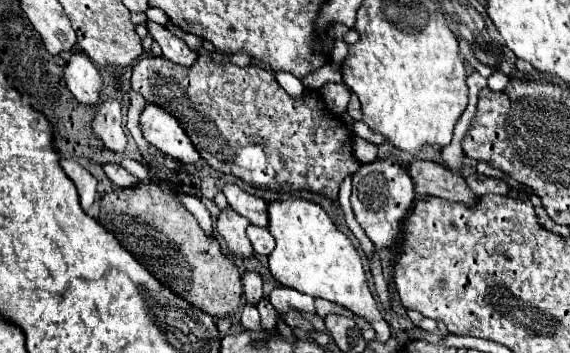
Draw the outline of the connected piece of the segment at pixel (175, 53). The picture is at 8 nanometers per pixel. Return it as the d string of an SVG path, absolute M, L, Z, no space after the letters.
M148 22L148 32L150 36L162 46L162 56L176 62L176 64L182 64L182 66L192 66L198 58L198 52L190 50L184 40L180 40L178 36L174 36L170 30L166 30L164 26L160 24L154 24L154 22Z

